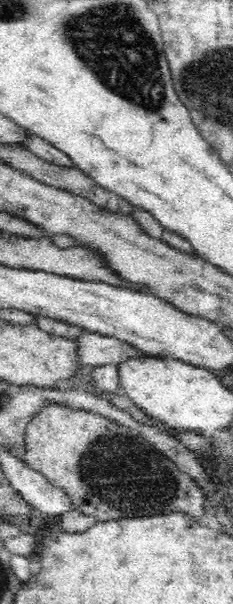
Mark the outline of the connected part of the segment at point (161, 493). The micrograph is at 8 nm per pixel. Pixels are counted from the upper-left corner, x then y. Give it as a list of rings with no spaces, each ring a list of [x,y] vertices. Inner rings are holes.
[[[60,403],[46,405],[28,423],[25,432],[24,461],[41,472],[52,485],[64,489],[72,499],[74,510],[98,521],[138,518],[154,514],[183,512],[200,520],[208,504],[196,481],[184,474],[175,462],[144,440],[142,433],[116,423],[102,415],[84,409],[74,409]]]

